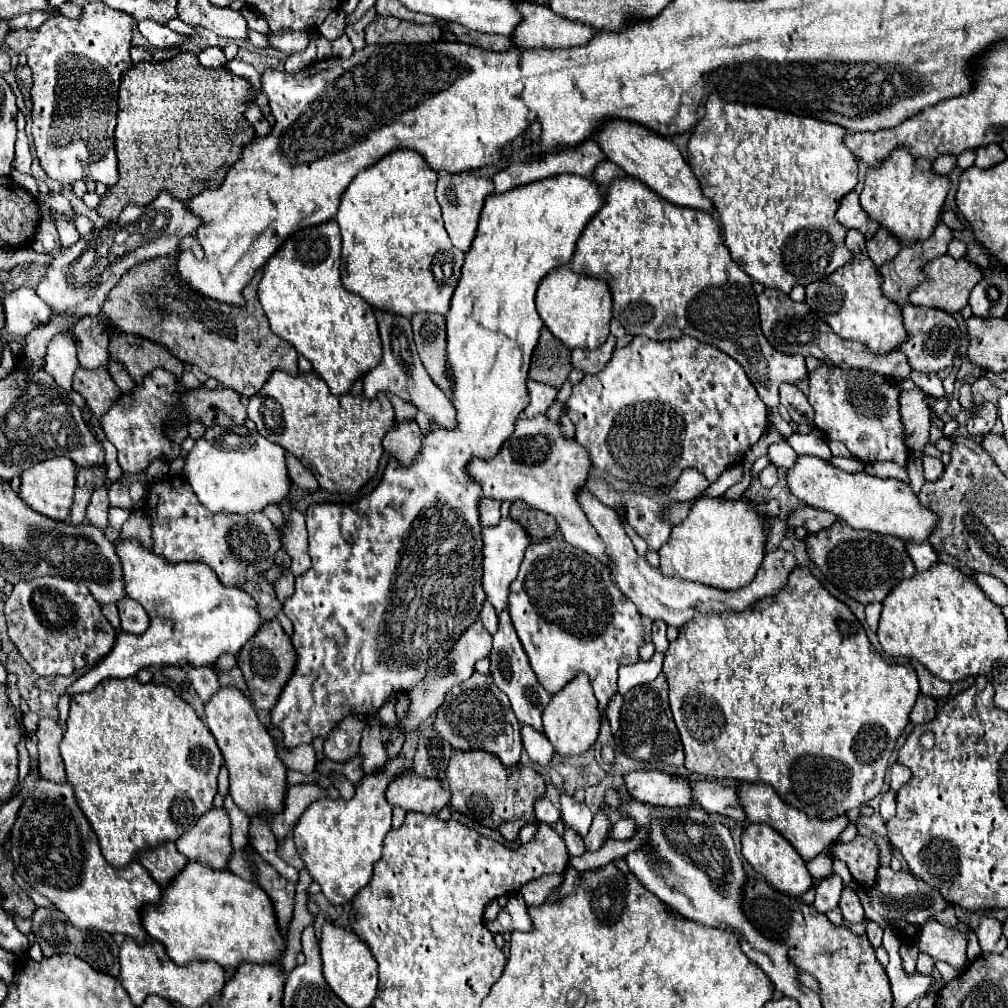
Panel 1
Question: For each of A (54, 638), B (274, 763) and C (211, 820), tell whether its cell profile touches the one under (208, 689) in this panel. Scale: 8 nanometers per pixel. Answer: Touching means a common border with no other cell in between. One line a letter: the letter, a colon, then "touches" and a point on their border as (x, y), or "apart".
A: apart
B: touches (213, 695)
C: apart

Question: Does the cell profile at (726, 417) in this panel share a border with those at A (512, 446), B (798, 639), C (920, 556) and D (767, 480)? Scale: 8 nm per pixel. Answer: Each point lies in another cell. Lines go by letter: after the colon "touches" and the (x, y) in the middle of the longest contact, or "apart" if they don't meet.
A: touches (586, 451)
B: apart
C: apart
D: apart

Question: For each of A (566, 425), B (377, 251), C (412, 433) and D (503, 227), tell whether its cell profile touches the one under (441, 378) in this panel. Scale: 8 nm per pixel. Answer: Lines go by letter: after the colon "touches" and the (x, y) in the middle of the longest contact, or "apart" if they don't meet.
A: apart
B: touches (429, 312)
C: apart
D: touches (446, 357)

